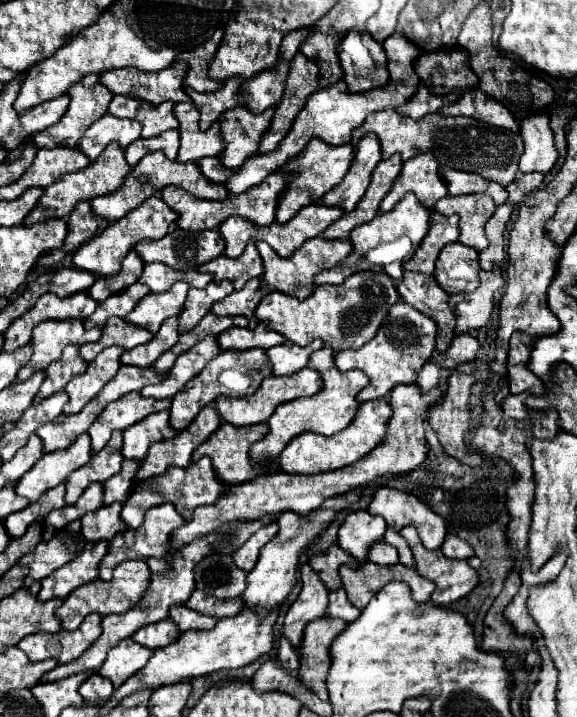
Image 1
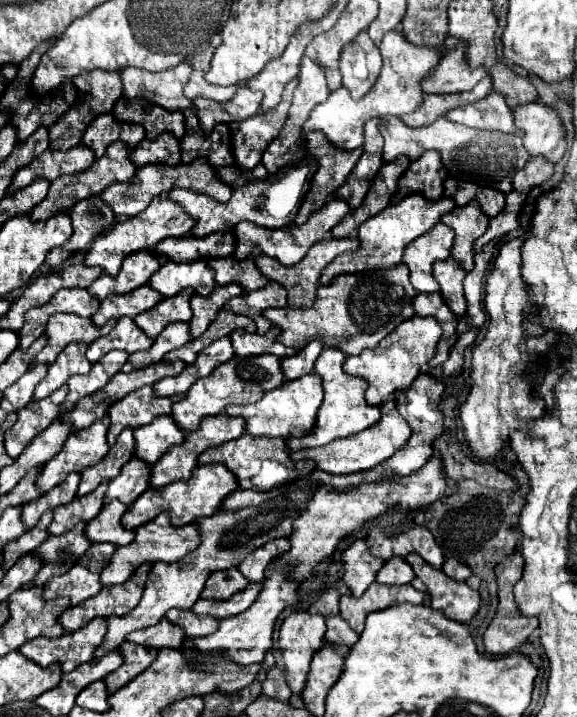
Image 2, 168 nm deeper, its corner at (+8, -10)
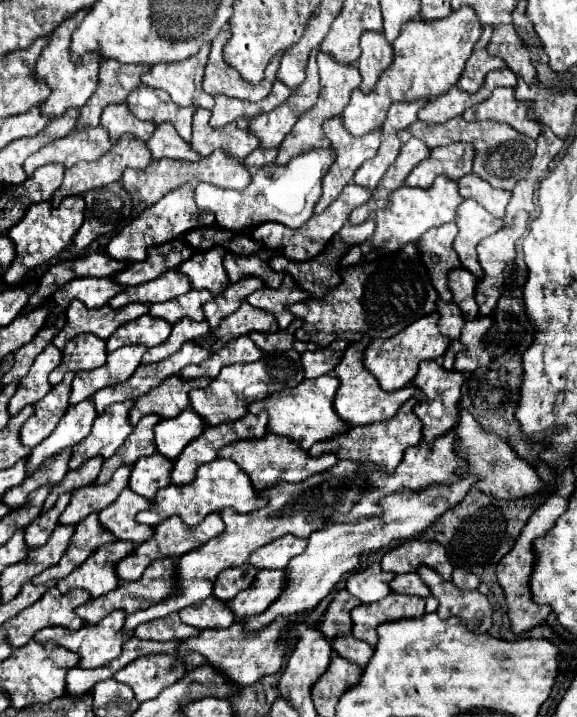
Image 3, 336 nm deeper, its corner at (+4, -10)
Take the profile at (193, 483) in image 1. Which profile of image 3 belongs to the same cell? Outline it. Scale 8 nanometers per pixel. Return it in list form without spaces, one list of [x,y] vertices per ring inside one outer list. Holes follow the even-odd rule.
[[[216,458],[216,460],[212,460],[208,464],[202,464],[198,468],[196,478],[194,478],[192,484],[186,484],[186,486],[170,484],[166,488],[160,488],[156,492],[156,498],[152,500],[150,510],[144,510],[144,512],[136,514],[136,522],[156,526],[156,524],[160,524],[162,520],[170,518],[170,516],[180,516],[184,524],[196,526],[212,512],[232,508],[238,514],[246,514],[246,512],[254,512],[254,510],[262,508],[264,502],[266,500],[256,496],[256,490],[250,484],[250,478],[244,474],[244,470],[240,470],[240,466],[234,460]]]

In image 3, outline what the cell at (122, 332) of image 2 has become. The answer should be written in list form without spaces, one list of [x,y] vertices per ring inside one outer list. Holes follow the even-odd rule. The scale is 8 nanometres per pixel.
[[[144,314],[138,320],[132,320],[118,328],[108,340],[106,340],[106,352],[114,352],[116,348],[122,346],[132,346],[132,344],[142,344],[146,348],[162,344],[168,334],[170,334],[170,324],[166,320],[154,320],[152,316]]]

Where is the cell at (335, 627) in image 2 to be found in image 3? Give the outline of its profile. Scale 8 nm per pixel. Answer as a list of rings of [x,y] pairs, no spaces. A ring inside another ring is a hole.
[[[340,634],[330,644],[332,644],[332,650],[336,650],[340,656],[344,656],[348,660],[354,660],[362,668],[364,668],[366,660],[370,660],[370,652],[372,652],[370,644],[354,638],[352,634]]]

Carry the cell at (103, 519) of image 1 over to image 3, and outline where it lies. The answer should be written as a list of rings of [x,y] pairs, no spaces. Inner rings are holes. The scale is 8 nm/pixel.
[[[124,488],[122,494],[100,512],[100,524],[116,540],[140,544],[152,536],[152,528],[146,528],[134,520],[136,514],[146,508],[150,508],[150,500],[142,500],[142,496],[134,496],[130,488]]]

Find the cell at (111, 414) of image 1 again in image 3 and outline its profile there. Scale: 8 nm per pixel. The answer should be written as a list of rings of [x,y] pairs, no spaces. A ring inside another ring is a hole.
[[[170,376],[164,380],[160,386],[152,388],[146,392],[146,396],[138,396],[130,410],[130,426],[134,426],[142,416],[146,414],[158,414],[160,418],[174,418],[182,410],[186,410],[188,404],[188,392],[200,384],[200,388],[208,386],[210,380],[194,380],[194,382],[184,382],[178,376]]]

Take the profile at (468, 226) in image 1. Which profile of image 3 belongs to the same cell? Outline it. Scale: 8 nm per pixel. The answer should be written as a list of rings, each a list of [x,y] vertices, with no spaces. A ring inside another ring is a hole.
[[[464,200],[458,206],[456,216],[458,236],[454,240],[454,250],[466,270],[470,270],[474,276],[482,276],[482,268],[478,264],[476,246],[482,238],[494,234],[502,228],[502,220],[486,212],[476,200]]]

